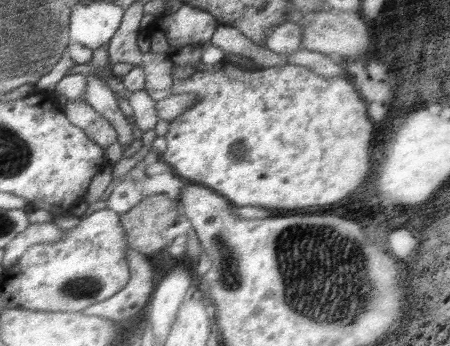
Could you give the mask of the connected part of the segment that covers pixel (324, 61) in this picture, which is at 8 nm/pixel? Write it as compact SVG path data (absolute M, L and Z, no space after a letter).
M299 48L293 54L285 54L285 62L291 66L301 66L301 68L309 68L313 74L319 74L321 78L347 78L351 80L351 76L347 76L345 66L339 66L333 62L333 56L325 56L319 52L311 52L305 48Z

